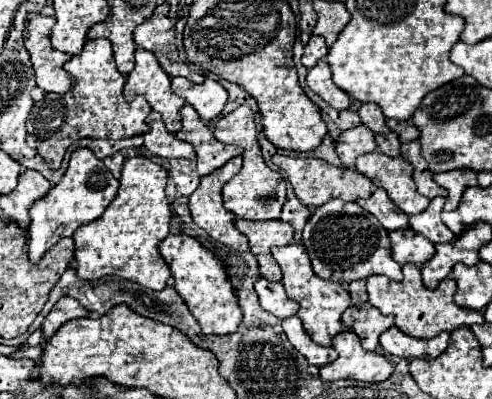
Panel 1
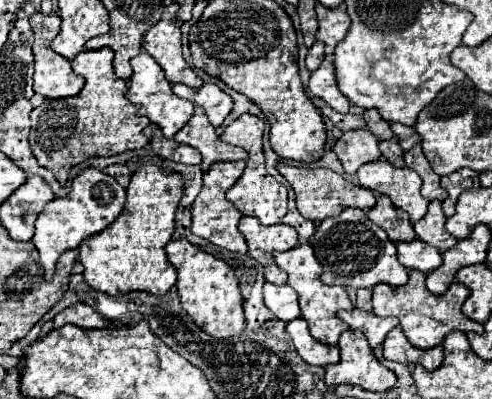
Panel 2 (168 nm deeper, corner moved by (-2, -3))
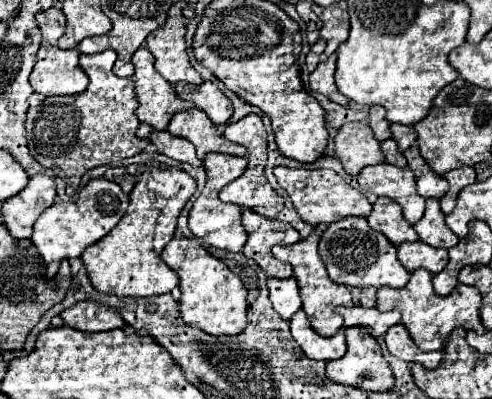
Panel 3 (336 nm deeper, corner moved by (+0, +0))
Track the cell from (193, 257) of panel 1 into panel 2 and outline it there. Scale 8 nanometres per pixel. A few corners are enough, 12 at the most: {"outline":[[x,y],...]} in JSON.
{"outline":[[189,244],[165,250],[177,294],[213,338],[245,330],[231,266]]}

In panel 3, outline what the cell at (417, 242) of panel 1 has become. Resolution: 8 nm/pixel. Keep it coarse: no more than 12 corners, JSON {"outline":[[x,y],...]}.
{"outline":[[423,241],[399,245],[407,271],[423,267],[435,275],[447,265],[445,249]]}

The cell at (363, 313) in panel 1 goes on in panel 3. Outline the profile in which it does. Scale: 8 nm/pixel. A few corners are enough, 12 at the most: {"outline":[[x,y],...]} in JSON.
{"outline":[[337,307],[345,327],[381,337],[401,323],[399,311]]}

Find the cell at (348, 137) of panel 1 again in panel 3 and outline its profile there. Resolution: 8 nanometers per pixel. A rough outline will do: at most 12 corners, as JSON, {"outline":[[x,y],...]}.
{"outline":[[347,123],[335,135],[335,155],[349,175],[383,163],[367,123]]}

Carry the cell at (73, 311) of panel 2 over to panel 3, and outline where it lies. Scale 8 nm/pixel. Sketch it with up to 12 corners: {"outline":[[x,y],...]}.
{"outline":[[79,301],[61,319],[79,331],[125,327],[107,305]]}

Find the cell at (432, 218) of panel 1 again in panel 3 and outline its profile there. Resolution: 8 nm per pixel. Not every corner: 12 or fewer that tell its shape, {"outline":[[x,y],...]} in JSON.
{"outline":[[427,199],[421,221],[413,225],[431,247],[451,249],[459,237],[445,225],[437,199]]}

